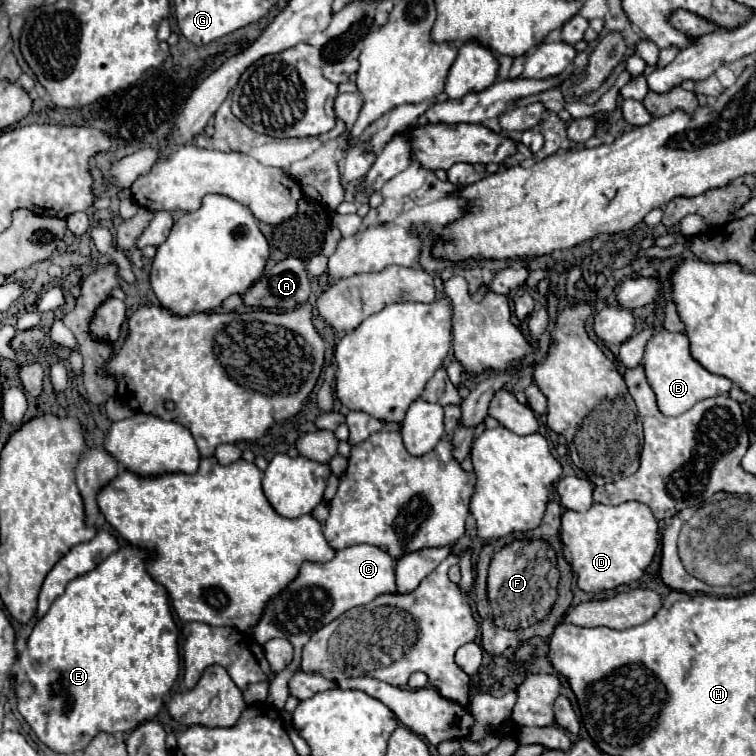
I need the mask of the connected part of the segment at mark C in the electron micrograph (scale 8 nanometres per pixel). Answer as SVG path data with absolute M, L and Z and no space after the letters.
M354 545L348 549L340 549L336 551L336 557L326 563L304 563L300 575L290 583L290 587L286 587L268 603L260 623L252 629L252 635L260 645L274 637L290 639L296 649L294 665L298 667L302 647L320 627L328 625L352 607L366 605L382 593L396 591L394 567L396 563L388 555L388 551L374 545Z

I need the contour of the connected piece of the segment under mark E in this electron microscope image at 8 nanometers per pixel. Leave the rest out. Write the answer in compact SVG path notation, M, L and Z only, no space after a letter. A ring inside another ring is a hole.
M124 545L116 553L112 553L108 559L104 559L96 569L92 569L86 575L80 575L74 581L70 581L66 585L64 595L60 595L52 603L52 607L48 609L48 613L36 623L36 627L30 633L28 647L18 657L18 673L16 673L18 711L28 721L28 725L38 735L38 739L42 743L46 743L56 753L80 753L80 751L86 749L86 745L90 743L90 739L94 739L94 735L98 735L100 731L114 733L114 735L116 733L128 733L128 731L136 729L138 725L154 719L160 713L160 707L164 703L166 691L170 691L170 687L174 685L174 681L176 681L176 677L180 673L178 629L176 629L176 623L174 623L174 617L172 617L172 611L170 611L168 591L160 583L156 583L150 577L150 573L148 573L148 561L150 561L150 557L152 557L150 549L136 547L136 545ZM34 661L40 661L40 669L34 669Z

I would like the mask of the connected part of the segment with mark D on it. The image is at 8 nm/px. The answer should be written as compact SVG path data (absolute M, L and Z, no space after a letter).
M626 501L614 507L594 503L584 513L566 511L560 535L570 551L570 565L578 575L578 587L588 593L638 581L658 551L658 521L650 507L640 501Z

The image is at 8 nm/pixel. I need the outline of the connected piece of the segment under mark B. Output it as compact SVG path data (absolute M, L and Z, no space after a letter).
M656 331L644 349L644 373L650 383L650 387L656 393L658 409L664 415L678 417L690 407L694 407L698 401L708 397L718 397L730 391L732 381L726 377L718 377L710 371L706 371L696 359L690 357L690 343L684 333L670 333L670 331Z

